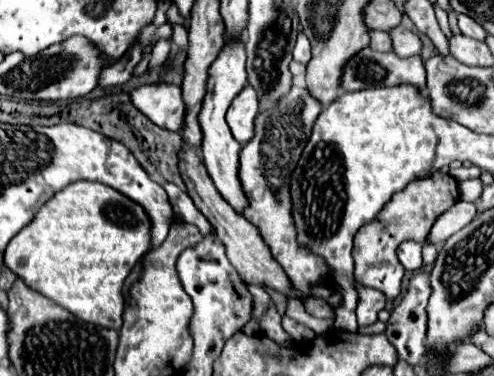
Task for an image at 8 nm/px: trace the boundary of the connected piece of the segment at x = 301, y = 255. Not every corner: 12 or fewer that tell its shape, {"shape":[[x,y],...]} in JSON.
{"shape":[[294,85],[240,151],[244,217],[294,287],[330,275],[296,243],[288,183],[320,111]]}

